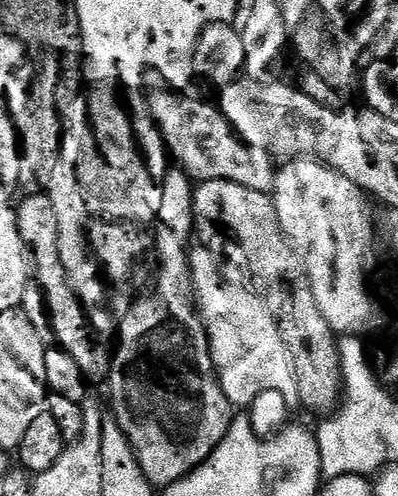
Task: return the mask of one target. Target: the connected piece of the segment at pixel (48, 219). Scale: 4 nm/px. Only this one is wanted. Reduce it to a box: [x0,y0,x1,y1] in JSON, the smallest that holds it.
[17,192,89,351]

